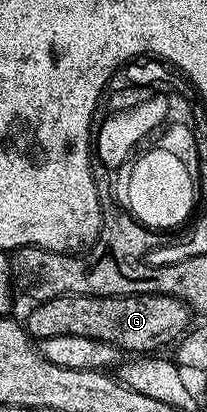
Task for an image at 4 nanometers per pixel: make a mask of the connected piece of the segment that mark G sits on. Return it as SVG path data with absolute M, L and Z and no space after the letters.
M74 293L67 297L55 297L49 301L41 301L31 306L28 313L26 328L29 337L53 337L54 335L86 335L86 339L102 339L106 343L118 346L122 351L129 349L132 355L152 355L163 345L171 346L189 332L188 317L190 310L186 303L161 293L134 293L131 295L109 295L106 297L91 297L85 293Z

